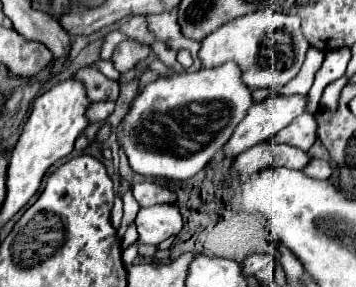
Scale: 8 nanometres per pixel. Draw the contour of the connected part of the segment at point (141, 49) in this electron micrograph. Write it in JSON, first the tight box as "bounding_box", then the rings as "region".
{"bounding_box":[114,39,150,73],"region":[[[126,39],[118,45],[118,51],[114,53],[114,67],[120,73],[130,71],[130,61],[144,61],[150,55],[150,47],[136,43],[132,39]]]}

